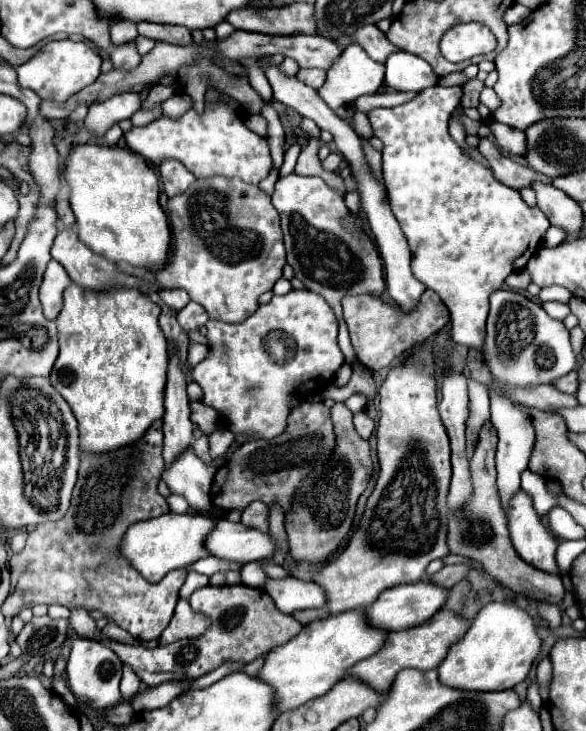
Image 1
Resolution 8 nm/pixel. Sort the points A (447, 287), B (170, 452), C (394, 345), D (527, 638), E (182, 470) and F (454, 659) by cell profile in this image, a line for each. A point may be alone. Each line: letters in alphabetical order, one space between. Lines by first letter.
A
B
C
D F
E

